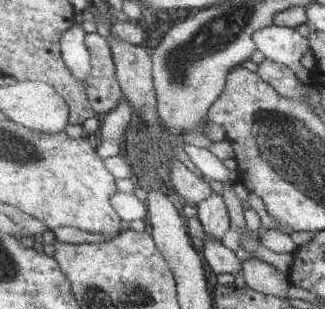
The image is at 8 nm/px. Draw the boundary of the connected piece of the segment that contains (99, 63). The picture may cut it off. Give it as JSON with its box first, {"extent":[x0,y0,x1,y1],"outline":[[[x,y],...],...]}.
{"extent":[85,33,125,116],"outline":[[[96,33],[87,34],[85,44],[92,56],[92,71],[85,80],[87,95],[94,110],[106,116],[125,96],[117,78],[113,50],[108,38]]]}

